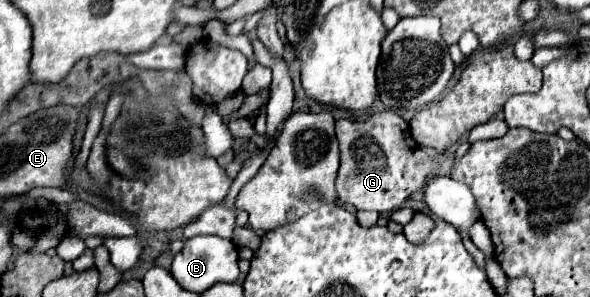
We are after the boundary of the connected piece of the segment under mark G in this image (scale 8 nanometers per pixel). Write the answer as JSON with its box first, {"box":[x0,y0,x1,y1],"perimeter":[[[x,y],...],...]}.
{"box":[336,110,440,214],"perimeter":[[[394,110],[372,114],[366,122],[342,118],[336,122],[336,138],[340,144],[338,200],[354,204],[358,210],[374,210],[378,214],[398,210],[404,200],[422,190],[440,168],[440,158],[430,156],[412,140],[408,124]]]}

